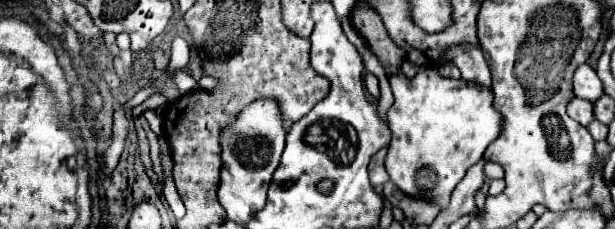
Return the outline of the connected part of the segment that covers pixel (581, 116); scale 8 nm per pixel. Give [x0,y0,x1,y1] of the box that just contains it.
[567,98,595,126]

